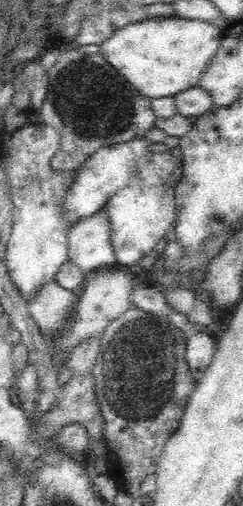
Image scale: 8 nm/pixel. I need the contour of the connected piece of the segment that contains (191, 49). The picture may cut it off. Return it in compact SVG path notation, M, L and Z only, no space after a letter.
M159 16L144 19L115 30L99 52L118 74L124 76L141 95L149 99L173 97L198 86L204 69L223 37L212 21Z

